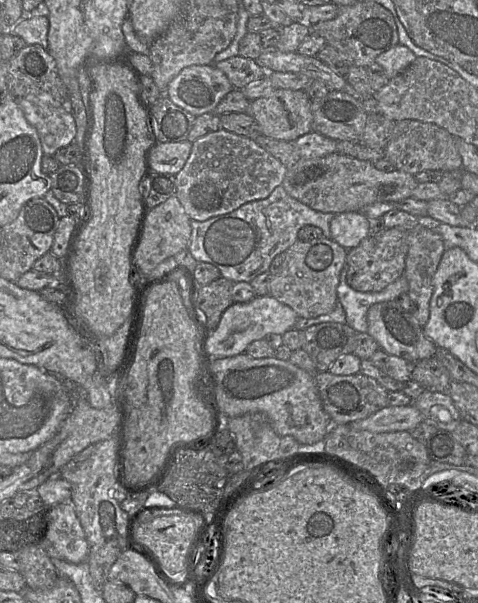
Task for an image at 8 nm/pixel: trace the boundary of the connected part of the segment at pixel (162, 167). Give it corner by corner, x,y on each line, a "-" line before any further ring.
188,140
180,142
159,143
147,156
145,173
149,170
160,174
178,174
184,167
192,149
192,143

